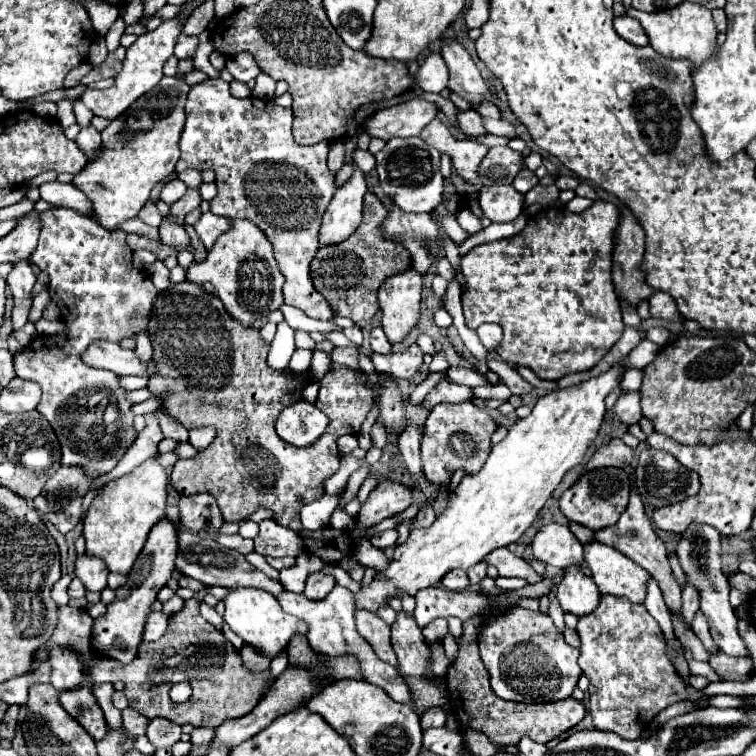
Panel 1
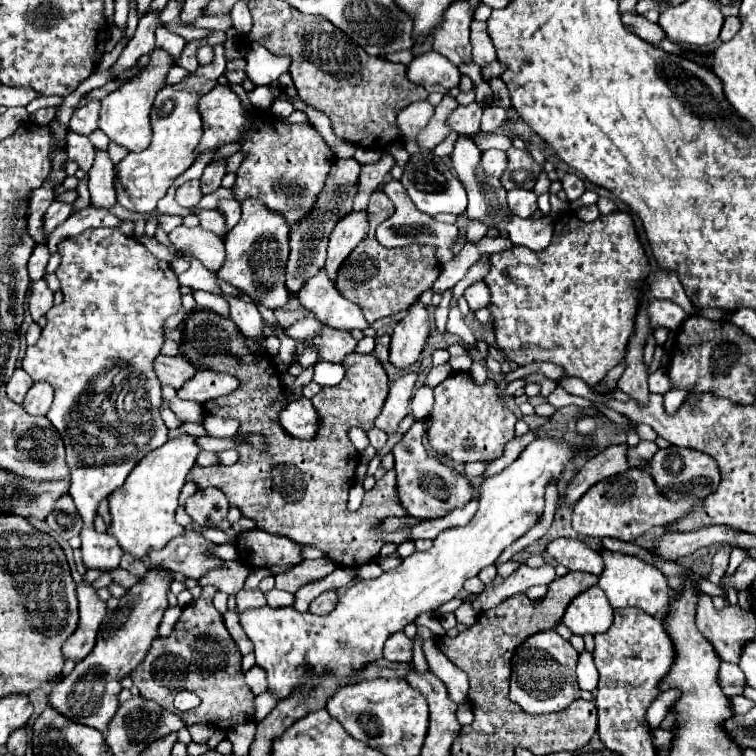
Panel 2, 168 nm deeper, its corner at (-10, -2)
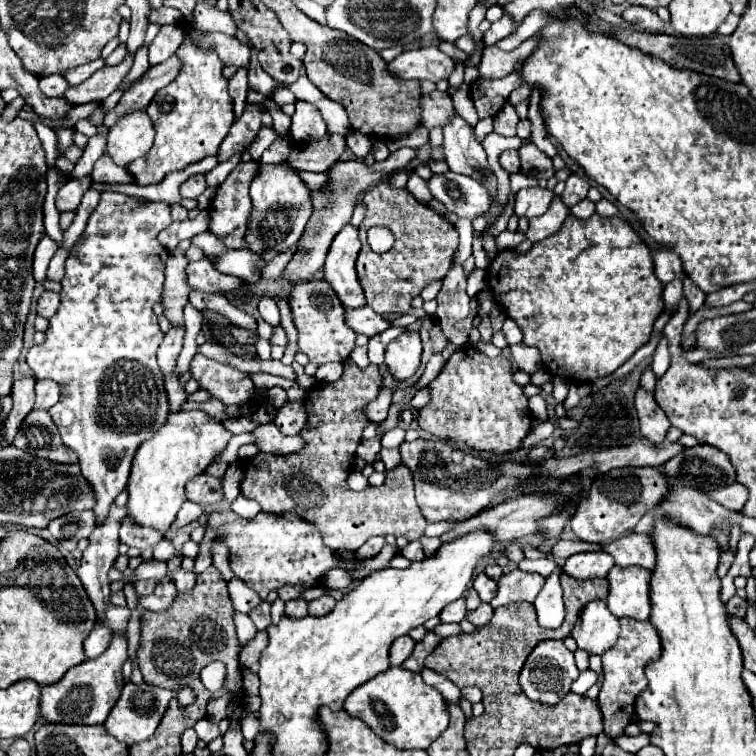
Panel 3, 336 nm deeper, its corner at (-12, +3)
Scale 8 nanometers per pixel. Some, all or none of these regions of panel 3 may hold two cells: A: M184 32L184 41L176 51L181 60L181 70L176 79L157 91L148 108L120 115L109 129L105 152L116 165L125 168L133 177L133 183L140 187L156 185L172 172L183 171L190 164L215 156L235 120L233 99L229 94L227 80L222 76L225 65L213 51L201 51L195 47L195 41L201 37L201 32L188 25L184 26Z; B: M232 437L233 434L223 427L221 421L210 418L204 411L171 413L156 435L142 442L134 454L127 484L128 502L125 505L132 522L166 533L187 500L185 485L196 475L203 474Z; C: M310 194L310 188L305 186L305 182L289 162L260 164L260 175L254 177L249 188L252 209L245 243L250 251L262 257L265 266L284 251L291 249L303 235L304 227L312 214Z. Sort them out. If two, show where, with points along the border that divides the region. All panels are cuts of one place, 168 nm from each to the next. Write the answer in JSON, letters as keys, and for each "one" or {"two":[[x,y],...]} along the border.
{"A":{"two":[[145,109],[153,125],[153,142],[144,154],[124,167]]},"B":"one","C":"one"}

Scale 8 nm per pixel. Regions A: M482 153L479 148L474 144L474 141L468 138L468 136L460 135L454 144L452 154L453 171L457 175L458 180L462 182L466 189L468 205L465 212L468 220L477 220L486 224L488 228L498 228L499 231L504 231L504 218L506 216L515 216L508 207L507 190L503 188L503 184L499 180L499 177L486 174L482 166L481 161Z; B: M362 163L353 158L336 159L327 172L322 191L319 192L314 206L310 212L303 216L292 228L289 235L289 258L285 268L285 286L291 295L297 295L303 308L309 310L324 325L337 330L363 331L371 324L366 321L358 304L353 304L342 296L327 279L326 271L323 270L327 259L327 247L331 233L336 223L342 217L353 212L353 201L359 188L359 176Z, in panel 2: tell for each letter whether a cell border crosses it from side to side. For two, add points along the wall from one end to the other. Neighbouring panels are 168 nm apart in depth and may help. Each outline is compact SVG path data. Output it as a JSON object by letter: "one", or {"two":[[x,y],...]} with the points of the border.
{"A":"one","B":{"two":[[322,268],[297,291],[297,294]]}}

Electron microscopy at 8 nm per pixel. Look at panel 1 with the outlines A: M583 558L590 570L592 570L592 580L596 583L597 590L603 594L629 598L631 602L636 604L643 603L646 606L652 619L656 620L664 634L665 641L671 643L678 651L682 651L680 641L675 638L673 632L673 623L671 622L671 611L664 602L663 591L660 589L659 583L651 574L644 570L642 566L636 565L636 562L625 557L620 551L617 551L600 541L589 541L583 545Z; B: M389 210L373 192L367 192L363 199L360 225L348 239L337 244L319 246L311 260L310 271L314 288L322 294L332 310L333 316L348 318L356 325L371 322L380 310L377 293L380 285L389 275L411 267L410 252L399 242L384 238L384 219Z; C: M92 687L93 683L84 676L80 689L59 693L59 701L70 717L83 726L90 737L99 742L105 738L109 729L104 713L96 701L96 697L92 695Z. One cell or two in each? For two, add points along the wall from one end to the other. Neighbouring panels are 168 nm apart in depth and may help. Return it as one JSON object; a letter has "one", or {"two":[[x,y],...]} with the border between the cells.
{"A":{"two":[[650,574],[646,580],[646,592],[643,603]]},"B":"one","C":"one"}

